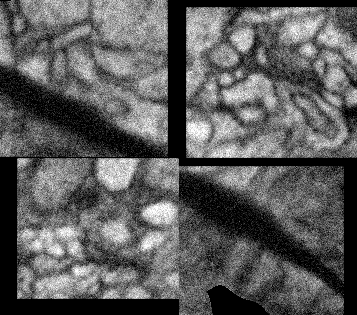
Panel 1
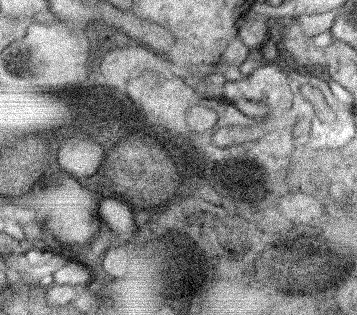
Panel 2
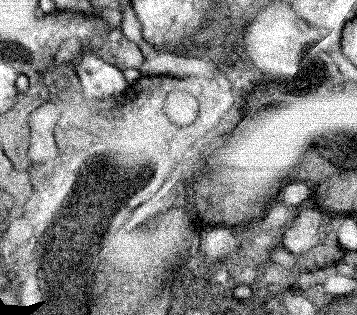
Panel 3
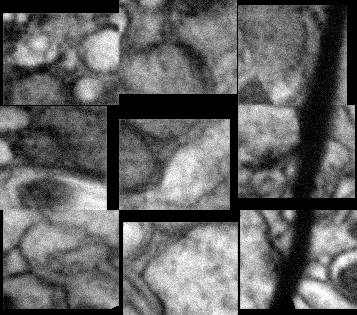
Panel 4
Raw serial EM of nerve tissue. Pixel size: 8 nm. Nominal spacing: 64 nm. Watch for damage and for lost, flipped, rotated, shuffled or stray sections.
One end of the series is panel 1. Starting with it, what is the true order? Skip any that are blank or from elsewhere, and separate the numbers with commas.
1, 2, 4, 3

